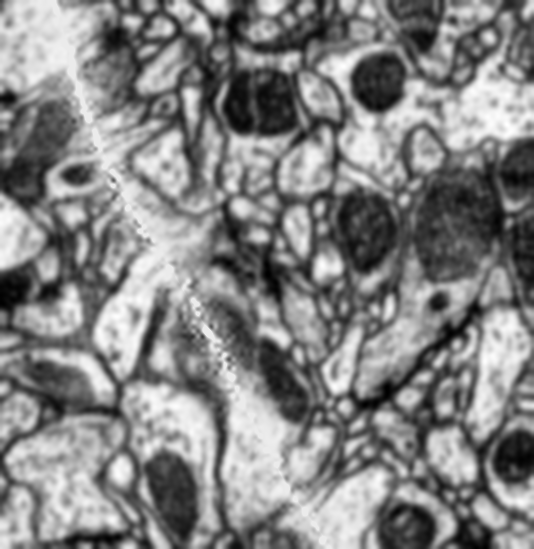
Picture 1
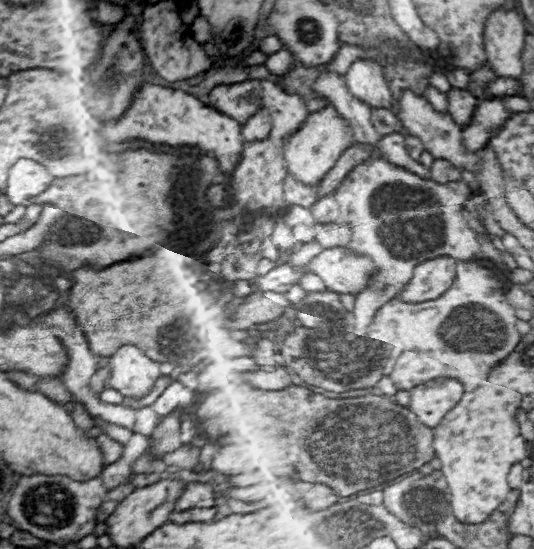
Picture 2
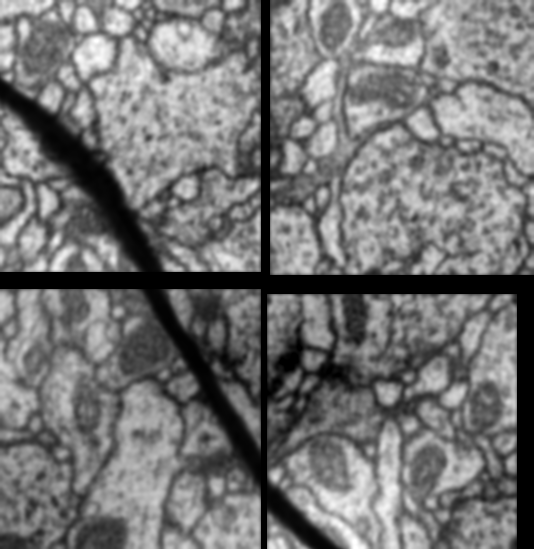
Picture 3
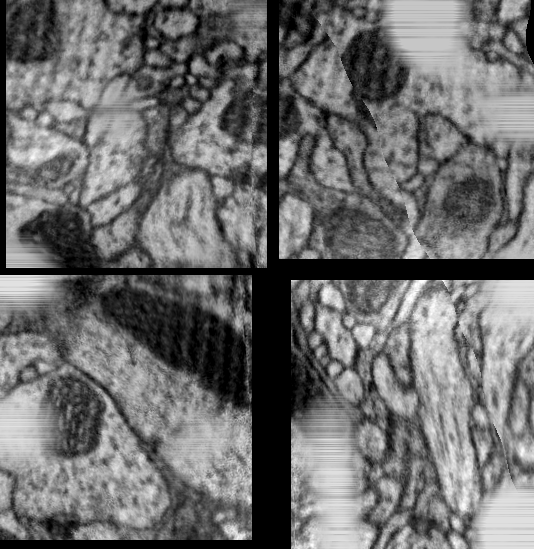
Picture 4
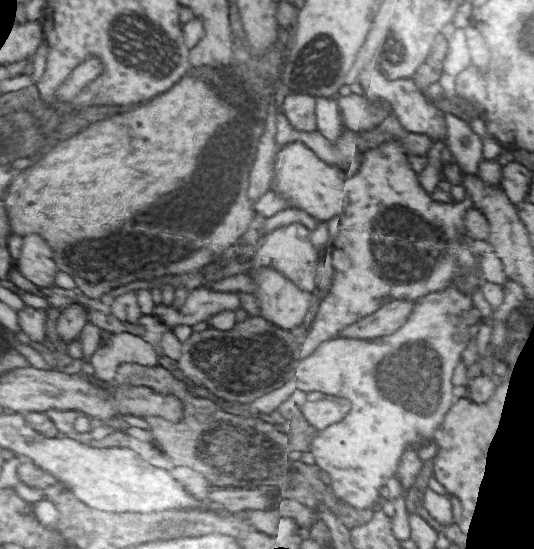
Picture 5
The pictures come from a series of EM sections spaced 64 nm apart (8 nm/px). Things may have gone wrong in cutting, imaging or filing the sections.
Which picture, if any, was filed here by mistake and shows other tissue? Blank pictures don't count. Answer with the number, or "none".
3

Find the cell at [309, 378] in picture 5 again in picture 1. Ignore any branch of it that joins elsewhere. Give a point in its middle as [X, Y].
[385, 98]

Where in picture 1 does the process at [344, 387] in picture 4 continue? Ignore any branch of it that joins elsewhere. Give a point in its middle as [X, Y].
[337, 369]

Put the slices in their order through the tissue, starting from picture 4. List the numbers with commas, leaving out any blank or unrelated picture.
4, 5, 2, 1

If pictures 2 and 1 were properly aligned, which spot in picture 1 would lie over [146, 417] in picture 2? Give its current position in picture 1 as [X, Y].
[352, 435]

